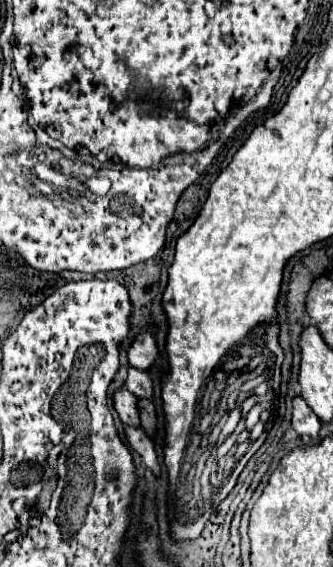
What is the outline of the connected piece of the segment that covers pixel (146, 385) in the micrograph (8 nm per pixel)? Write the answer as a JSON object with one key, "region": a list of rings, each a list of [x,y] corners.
{"region":[[[132,367],[128,369],[128,379],[126,379],[126,389],[134,393],[140,399],[154,399],[154,387],[152,379],[148,377],[146,371],[134,371]]]}

